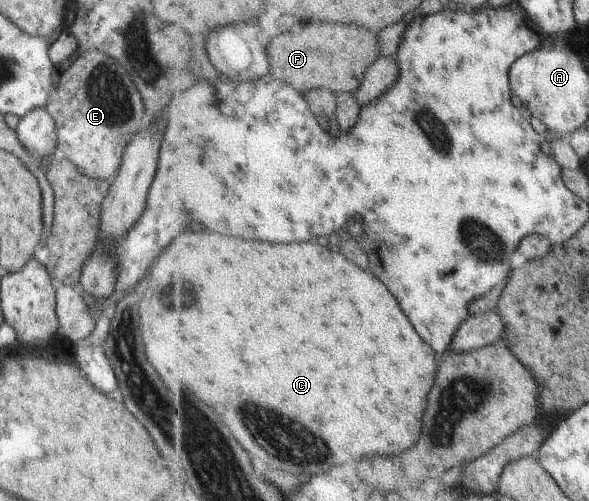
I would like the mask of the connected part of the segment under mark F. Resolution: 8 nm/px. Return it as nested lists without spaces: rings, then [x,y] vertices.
[[[299,22],[296,27],[271,35],[266,46],[271,60],[271,76],[289,82],[299,93],[307,90],[330,90],[355,94],[363,86],[368,69],[377,60],[379,46],[375,32],[365,27]]]

